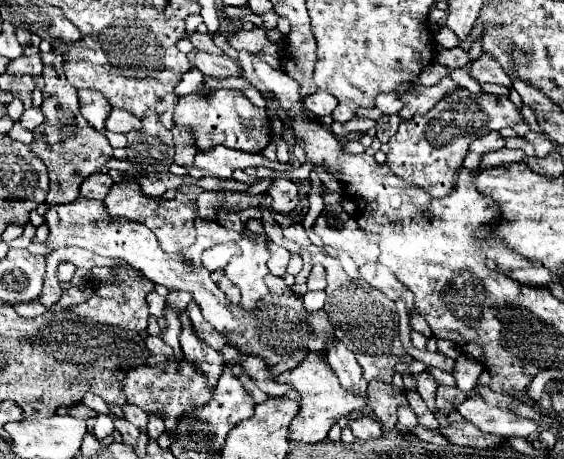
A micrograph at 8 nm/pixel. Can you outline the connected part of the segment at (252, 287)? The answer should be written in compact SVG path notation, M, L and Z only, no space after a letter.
M245 234L237 240L237 246L239 254L225 266L225 276L241 290L241 306L253 310L257 300L269 292L263 280L269 274L265 266L269 260L269 248L267 244L257 244L255 234Z

